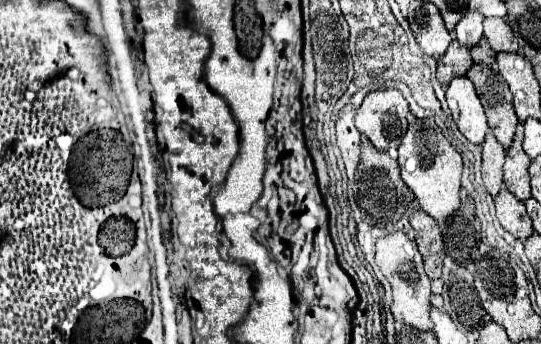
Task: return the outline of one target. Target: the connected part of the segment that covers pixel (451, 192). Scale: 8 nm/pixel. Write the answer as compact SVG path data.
M416 119L408 125L408 131L398 147L398 165L404 183L412 189L422 211L436 221L446 221L460 207L460 175L462 157L442 135L434 119Z

